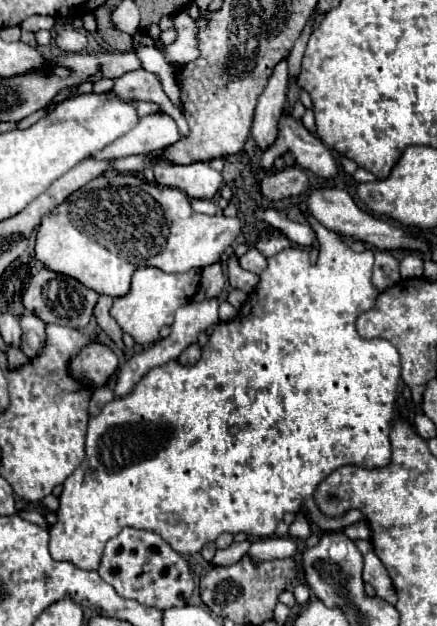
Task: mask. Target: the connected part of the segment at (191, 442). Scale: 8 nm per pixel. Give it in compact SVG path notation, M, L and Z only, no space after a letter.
M304 202L300 203L300 210L312 225L316 233L318 244L318 260L316 264L310 262L306 248L292 246L268 258L268 268L260 274L258 286L248 294L248 300L238 310L236 318L230 322L220 322L214 326L208 344L202 348L202 358L192 366L182 366L178 360L170 360L164 366L150 370L134 392L124 398L116 398L108 402L102 412L88 422L86 434L86 458L82 464L66 478L64 492L60 496L58 508L58 522L50 528L50 554L54 560L68 560L74 562L78 568L96 570L102 558L102 550L114 534L122 528L132 526L140 530L150 530L160 534L176 552L180 554L196 554L202 550L206 542L214 542L220 534L248 534L248 536L272 536L276 524L282 520L286 512L304 512L310 520L324 532L338 532L350 524L356 524L364 518L358 509L351 509L342 518L326 518L314 504L312 492L316 486L336 468L352 464L360 468L384 468L390 462L390 430L396 416L400 416L396 398L398 398L398 384L400 384L400 358L398 350L384 338L366 340L356 332L356 318L370 310L378 298L378 290L372 284L372 266L374 254L372 250L354 252L350 250L336 232L326 230L307 212Z

